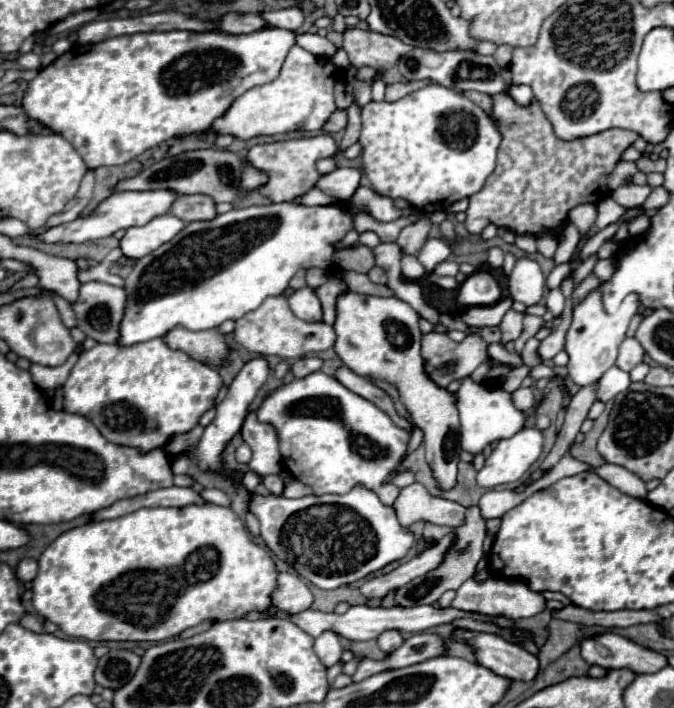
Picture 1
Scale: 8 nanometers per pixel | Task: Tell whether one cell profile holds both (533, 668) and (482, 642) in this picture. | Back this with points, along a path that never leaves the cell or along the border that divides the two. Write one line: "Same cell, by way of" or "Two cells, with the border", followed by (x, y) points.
Same cell, by way of (514, 651)

